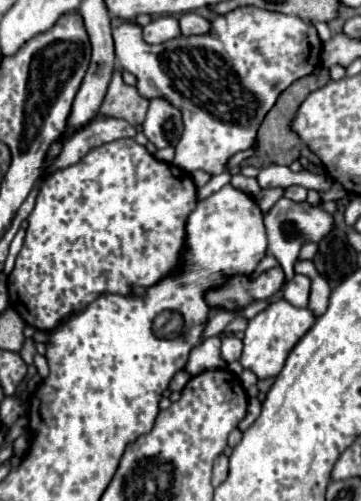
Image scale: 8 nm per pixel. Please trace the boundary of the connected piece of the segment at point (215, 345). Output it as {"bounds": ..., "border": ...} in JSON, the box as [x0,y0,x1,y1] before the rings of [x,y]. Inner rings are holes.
{"bounds":[185,337,225,375],"border":[[[209,337],[209,339],[201,341],[191,351],[185,371],[189,371],[191,375],[199,375],[209,369],[223,369],[225,365],[223,365],[223,359],[219,357],[219,345],[221,345],[219,337]]]}

